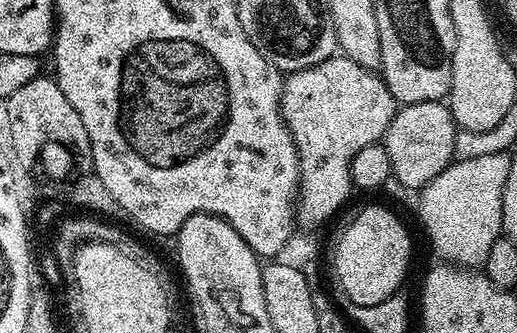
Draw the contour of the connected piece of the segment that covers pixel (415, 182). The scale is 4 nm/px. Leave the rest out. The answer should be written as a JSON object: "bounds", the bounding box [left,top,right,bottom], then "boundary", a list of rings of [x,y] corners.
{"bounds":[382,101,457,193],"boundary":[[[422,101],[403,104],[390,121],[382,140],[382,146],[390,157],[395,182],[400,182],[402,186],[409,187],[412,193],[416,193],[421,187],[434,181],[434,177],[438,177],[438,173],[442,173],[442,169],[446,169],[453,162],[457,130],[447,102]]]}

